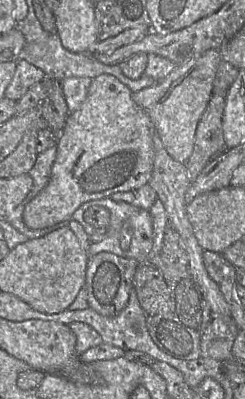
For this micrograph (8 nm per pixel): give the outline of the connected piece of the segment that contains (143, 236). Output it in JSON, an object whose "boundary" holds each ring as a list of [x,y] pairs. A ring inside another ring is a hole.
{"boundary":[[[111,197],[85,202],[75,210],[72,219],[80,223],[89,236],[92,235],[95,230],[93,226],[91,227],[91,225],[85,221],[84,213],[94,206],[106,207],[111,213],[111,218],[109,225],[106,227],[107,232],[105,233],[105,238],[97,243],[92,243],[89,246],[88,254],[94,256],[101,252],[111,252],[117,256],[133,258],[140,263],[145,263],[154,243],[153,223],[149,210],[135,207],[123,201],[114,201]],[[125,224],[131,230],[131,240],[127,249],[121,247],[121,231]]]}

